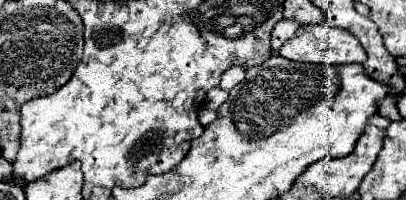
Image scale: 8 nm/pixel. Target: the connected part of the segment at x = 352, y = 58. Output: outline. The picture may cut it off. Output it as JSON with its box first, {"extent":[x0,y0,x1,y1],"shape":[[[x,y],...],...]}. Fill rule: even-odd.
{"extent":[279,23,367,65],"shape":[[[329,23],[301,25],[295,37],[283,43],[279,55],[291,61],[325,63],[325,65],[363,63],[367,59],[355,35],[339,27],[331,27]]]}

